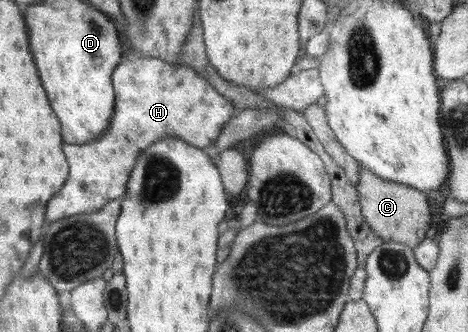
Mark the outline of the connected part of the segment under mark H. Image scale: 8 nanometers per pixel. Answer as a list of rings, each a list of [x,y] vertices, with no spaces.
[[[125,57],[112,72],[115,95],[113,116],[109,128],[90,143],[63,143],[63,152],[68,162],[69,172],[65,184],[47,204],[45,218],[49,222],[61,220],[76,214],[98,211],[109,201],[123,198],[131,171],[136,167],[142,150],[155,144],[160,138],[177,137],[187,144],[204,149],[213,145],[221,134],[223,126],[236,114],[234,104],[219,94],[210,82],[198,76],[191,67],[183,64],[171,65],[159,59]]]

